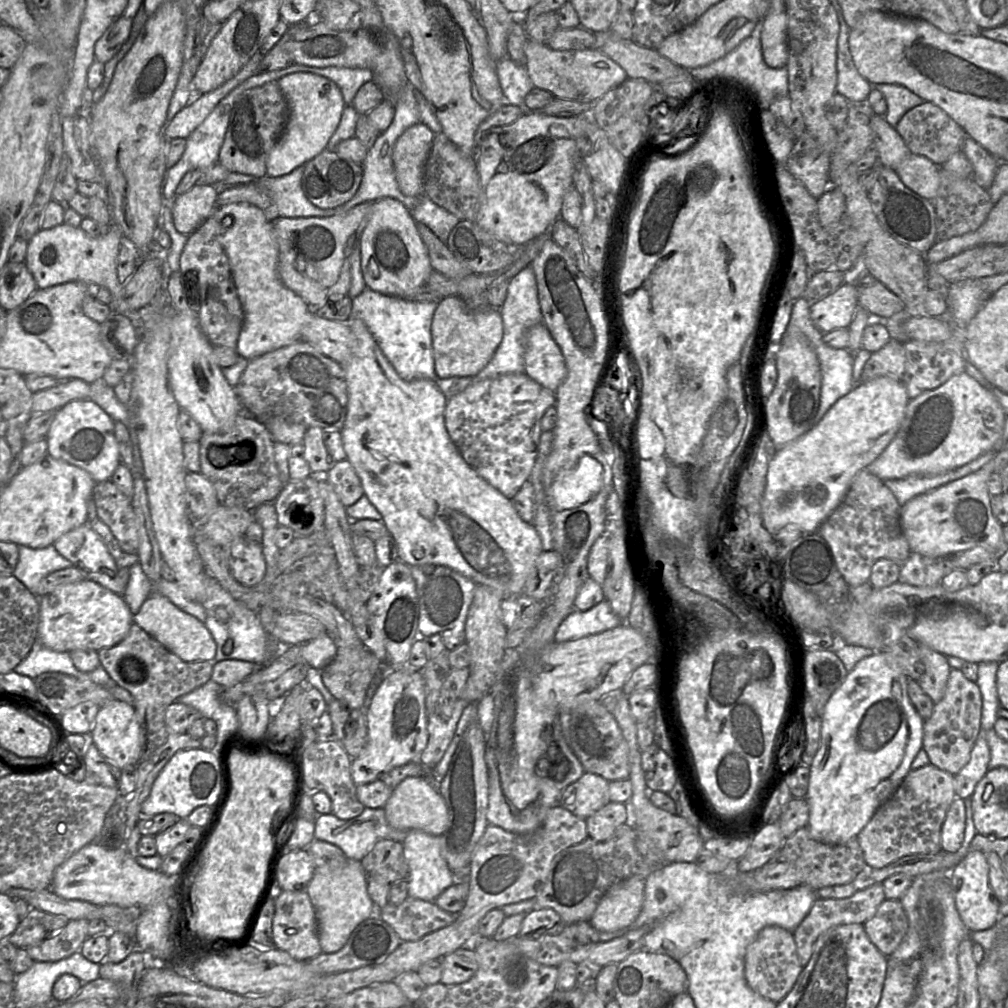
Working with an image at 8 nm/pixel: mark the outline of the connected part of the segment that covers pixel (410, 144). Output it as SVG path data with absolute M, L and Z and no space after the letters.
M422 122L407 128L396 140L392 160L396 180L406 196L424 194L425 163L434 133Z

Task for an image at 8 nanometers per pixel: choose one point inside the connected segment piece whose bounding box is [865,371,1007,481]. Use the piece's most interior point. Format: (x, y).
(943, 429)

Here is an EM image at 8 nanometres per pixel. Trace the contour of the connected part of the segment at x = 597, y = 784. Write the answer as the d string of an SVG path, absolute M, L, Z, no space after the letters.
M584 772L563 791L560 806L574 815L587 819L608 802L609 781L590 772Z

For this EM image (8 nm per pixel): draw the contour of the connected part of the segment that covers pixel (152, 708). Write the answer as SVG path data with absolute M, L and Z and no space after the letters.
M135 623L120 643L99 650L98 657L100 665L116 685L127 690L133 697L133 706L144 732L144 748L140 760L147 760L165 743L168 736L166 708L179 697L205 684L213 671L213 661L183 661Z

